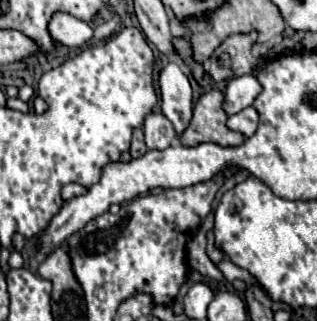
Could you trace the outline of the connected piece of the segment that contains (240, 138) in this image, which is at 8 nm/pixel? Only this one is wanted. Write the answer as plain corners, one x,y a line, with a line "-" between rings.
212,89
194,105
194,113
186,131
178,137
182,145
194,147
198,143
216,143
220,147
238,147
244,143
244,135
226,127
226,113
222,109
224,95

